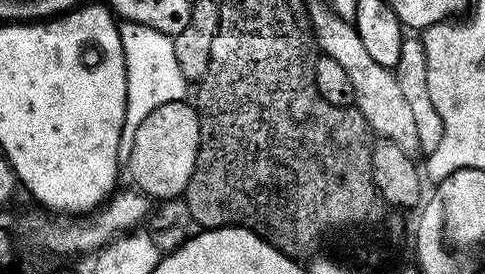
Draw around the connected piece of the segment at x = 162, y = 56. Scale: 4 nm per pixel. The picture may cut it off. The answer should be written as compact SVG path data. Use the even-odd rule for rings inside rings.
M121 20L119 26L122 51L126 59L126 75L128 76L126 115L120 140L121 154L126 155L134 144L134 135L138 125L163 104L185 100L184 92L190 88L190 85L184 79L178 60L175 58L173 38L138 22Z

